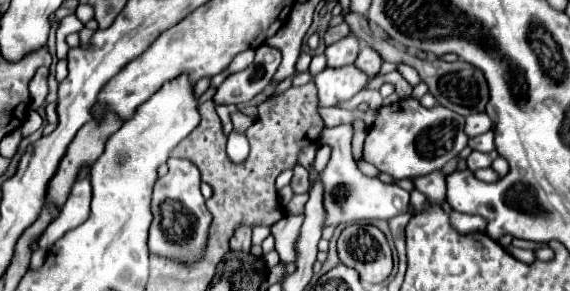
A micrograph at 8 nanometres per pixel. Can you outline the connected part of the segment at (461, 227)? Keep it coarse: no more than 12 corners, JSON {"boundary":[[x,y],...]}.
{"boundary":[[451,210],[451,226],[461,232],[483,232],[487,220]]}

